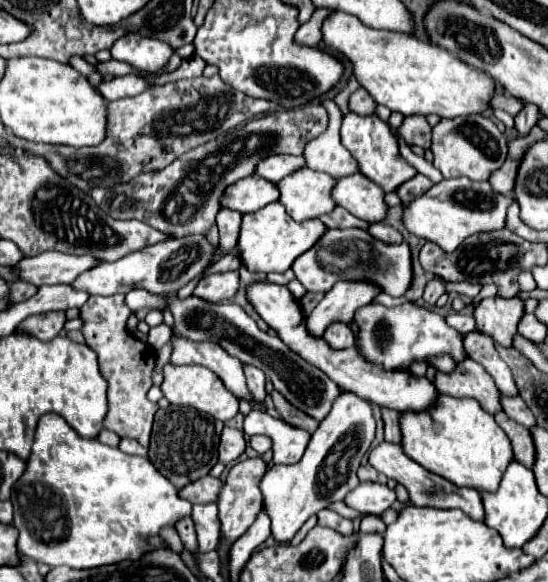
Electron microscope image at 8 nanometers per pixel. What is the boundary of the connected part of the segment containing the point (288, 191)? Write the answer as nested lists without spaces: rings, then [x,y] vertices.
[[[301,167],[277,183],[279,203],[295,221],[315,219],[335,207],[331,199],[333,183],[331,175]]]

